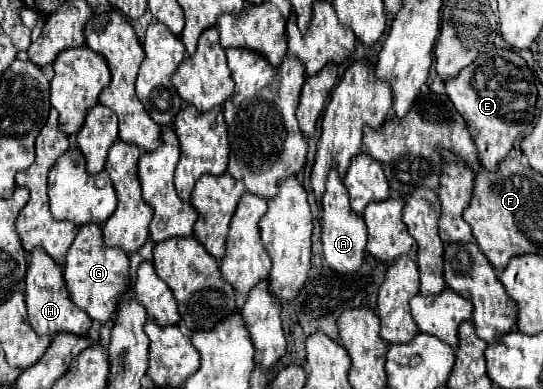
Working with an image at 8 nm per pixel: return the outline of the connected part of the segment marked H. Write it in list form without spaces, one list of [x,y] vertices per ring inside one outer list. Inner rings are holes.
[[[35,246],[29,252],[29,266],[25,274],[25,302],[29,324],[37,334],[55,336],[59,332],[71,332],[77,336],[85,336],[91,328],[91,318],[75,304],[71,304],[69,292],[63,282],[63,268],[57,262],[53,262],[53,258],[41,246]]]

